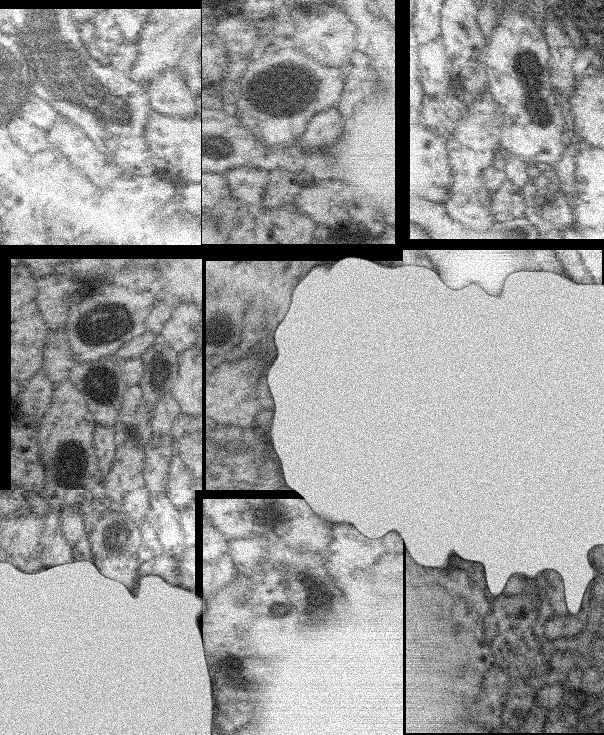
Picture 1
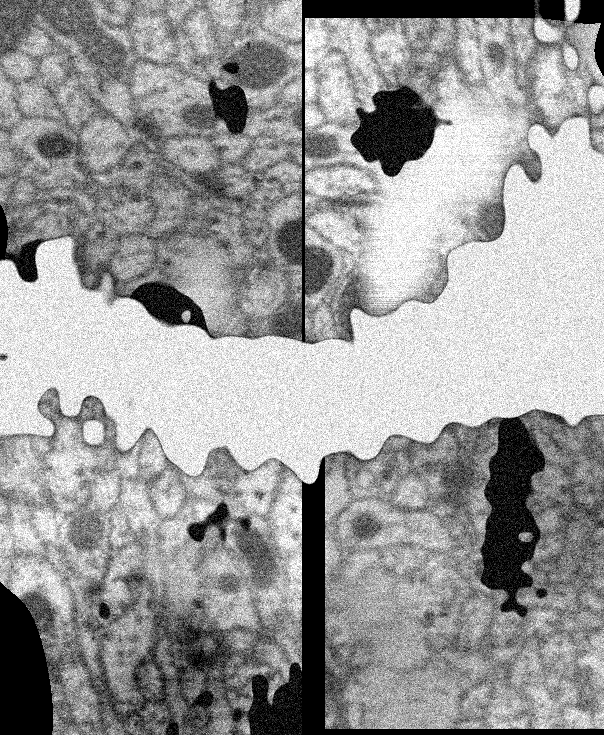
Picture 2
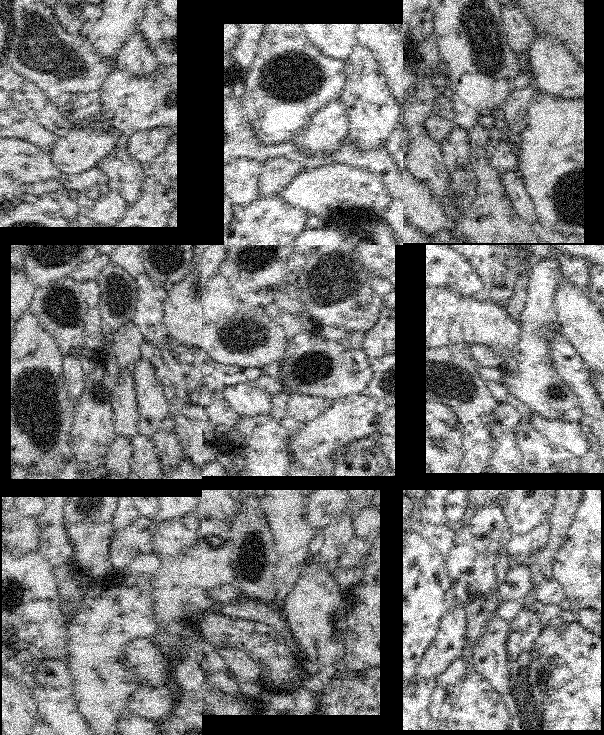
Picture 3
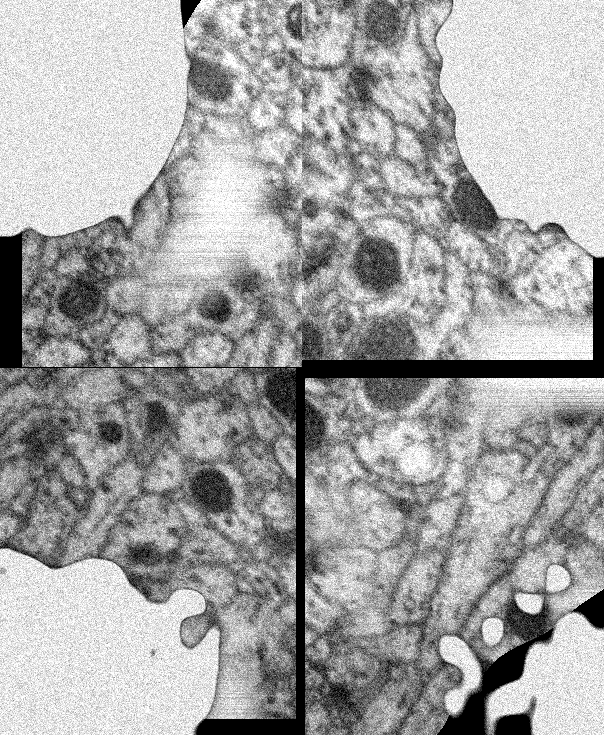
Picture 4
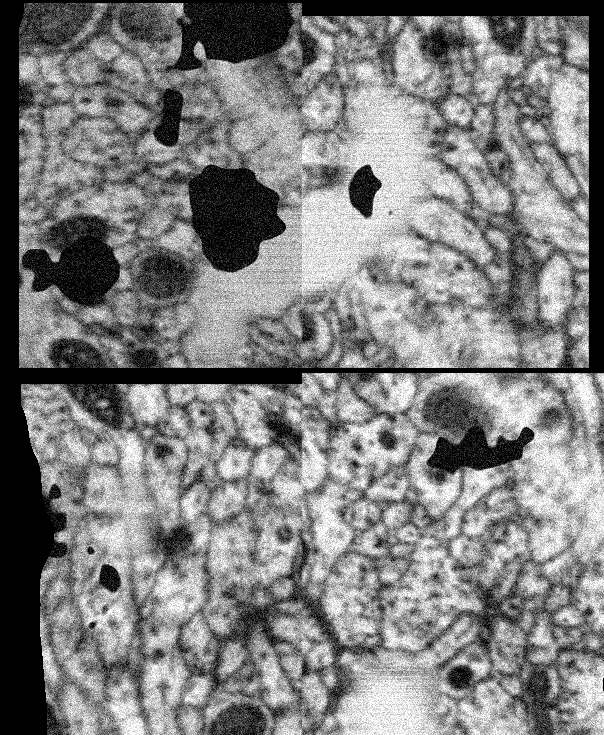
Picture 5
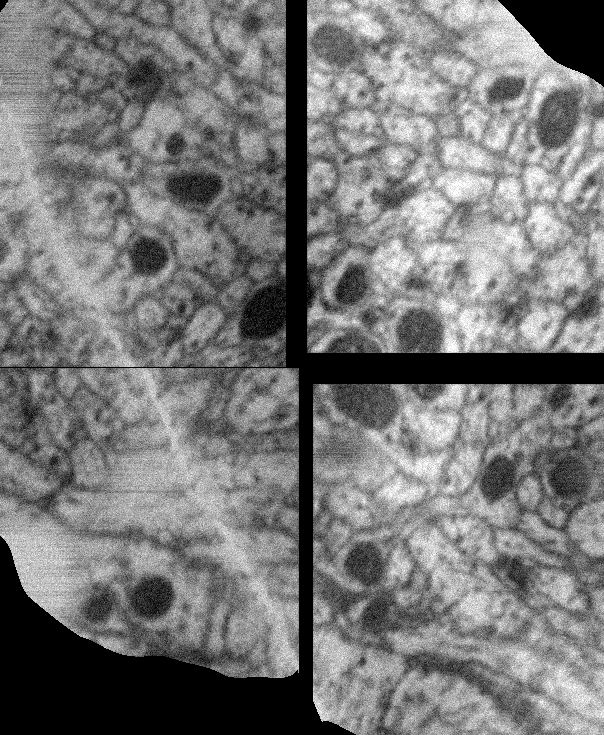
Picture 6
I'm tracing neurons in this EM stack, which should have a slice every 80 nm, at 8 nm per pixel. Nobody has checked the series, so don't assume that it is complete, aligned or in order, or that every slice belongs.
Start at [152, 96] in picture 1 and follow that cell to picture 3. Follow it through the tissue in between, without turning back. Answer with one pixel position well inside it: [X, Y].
[134, 56]

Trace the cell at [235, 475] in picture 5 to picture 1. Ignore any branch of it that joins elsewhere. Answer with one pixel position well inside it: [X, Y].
[208, 541]

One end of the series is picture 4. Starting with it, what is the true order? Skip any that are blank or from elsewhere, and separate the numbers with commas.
4, 6, 2, 1, 3, 5

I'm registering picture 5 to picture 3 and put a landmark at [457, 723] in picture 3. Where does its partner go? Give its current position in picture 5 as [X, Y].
[468, 714]

